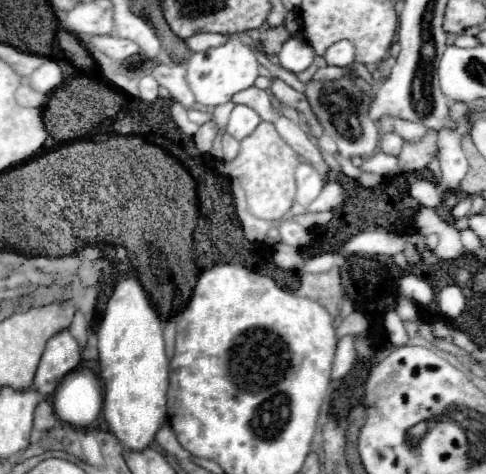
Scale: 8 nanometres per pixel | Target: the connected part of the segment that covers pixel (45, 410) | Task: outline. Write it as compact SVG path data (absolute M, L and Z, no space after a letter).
M42 400L36 408L36 414L34 414L34 428L50 430L50 428L54 428L56 422L58 422L58 416L54 414L52 404L48 400Z

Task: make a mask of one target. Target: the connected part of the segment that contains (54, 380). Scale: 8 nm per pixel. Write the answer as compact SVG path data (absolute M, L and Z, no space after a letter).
M60 330L46 342L46 350L40 358L36 376L34 376L34 388L50 396L58 382L80 364L80 346L76 338L70 334L70 330Z

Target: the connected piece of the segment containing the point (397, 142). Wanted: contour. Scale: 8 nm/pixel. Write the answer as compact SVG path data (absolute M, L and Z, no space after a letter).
M384 134L382 140L380 140L380 152L384 154L392 154L392 156L398 156L400 150L402 150L402 138L398 138L396 134Z

